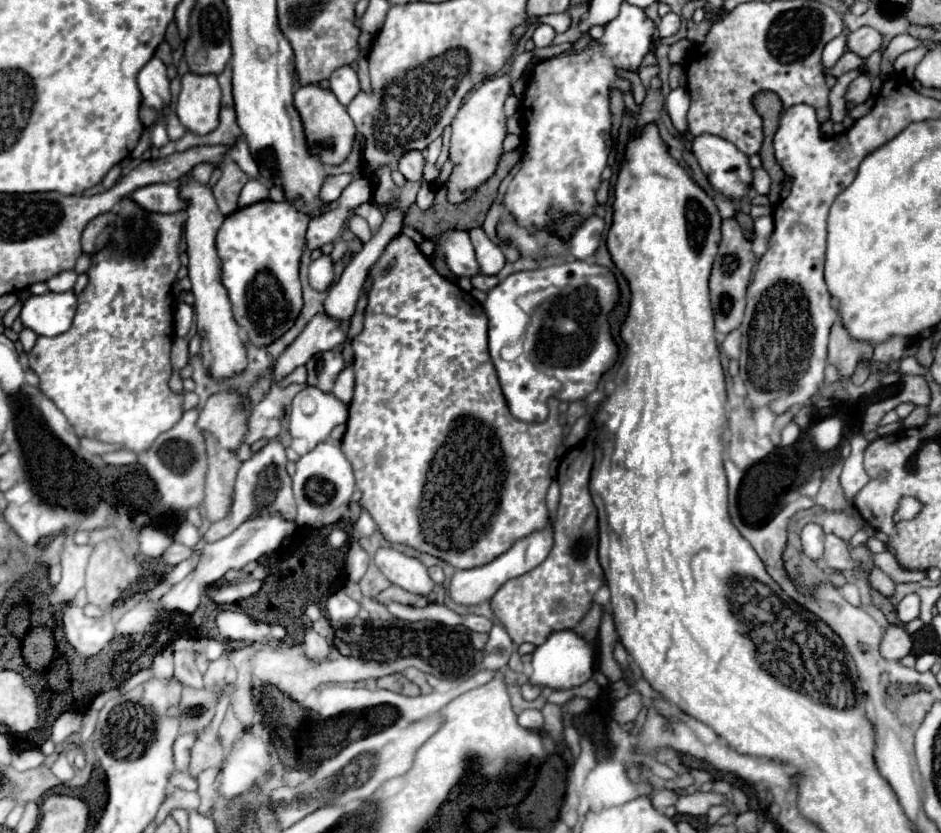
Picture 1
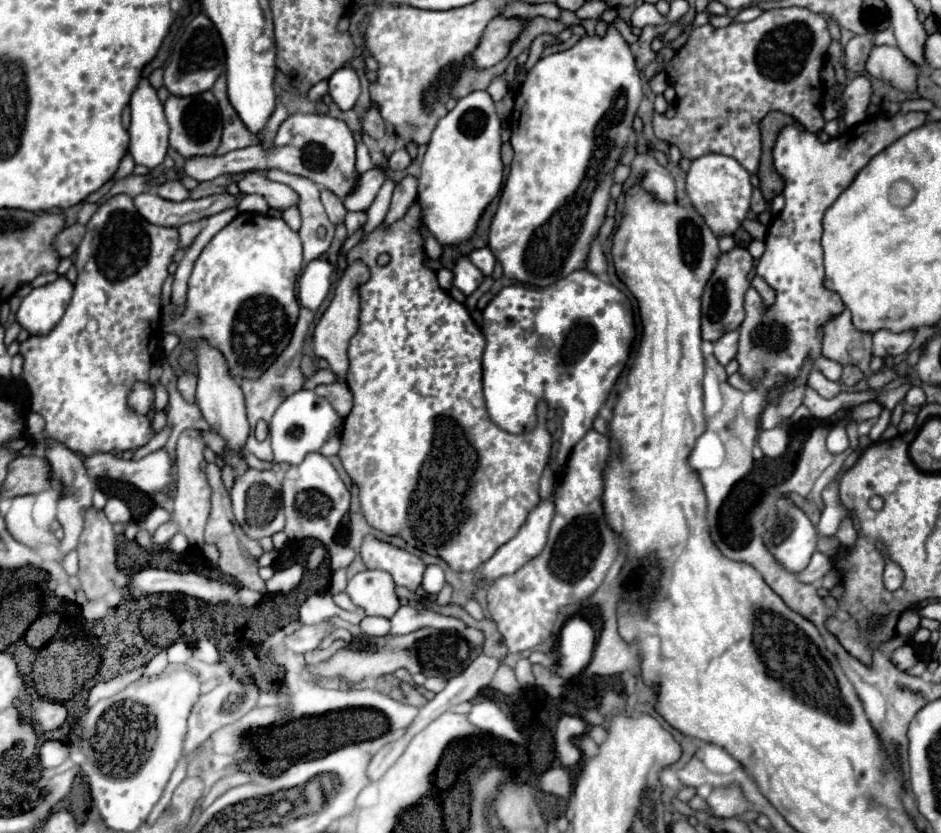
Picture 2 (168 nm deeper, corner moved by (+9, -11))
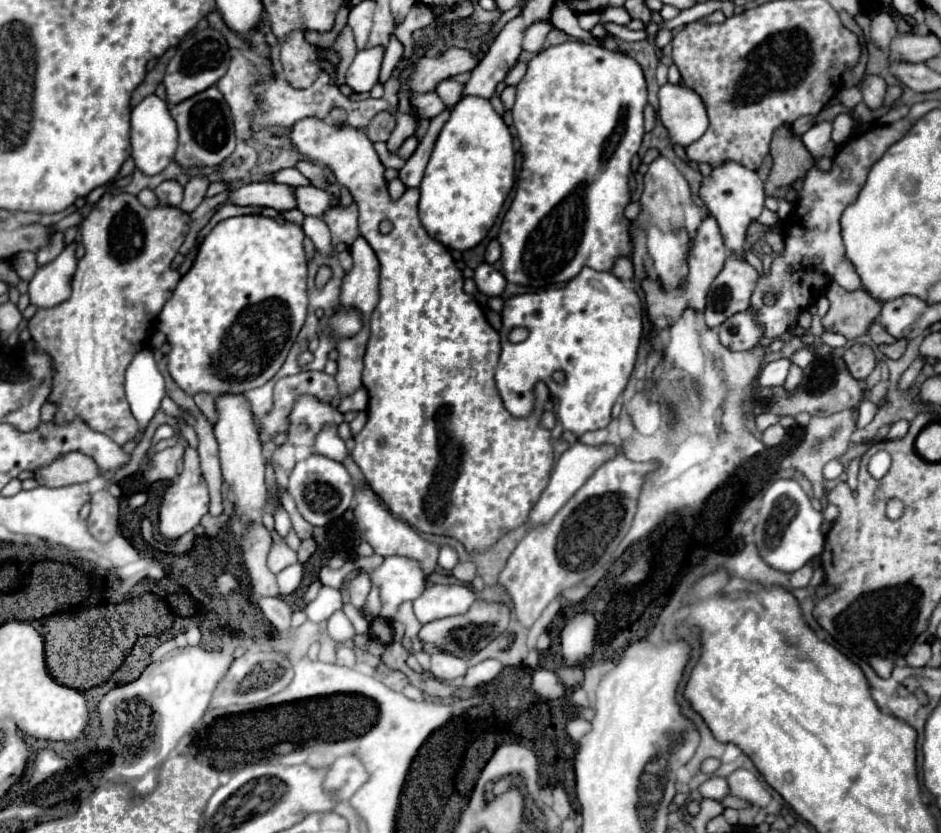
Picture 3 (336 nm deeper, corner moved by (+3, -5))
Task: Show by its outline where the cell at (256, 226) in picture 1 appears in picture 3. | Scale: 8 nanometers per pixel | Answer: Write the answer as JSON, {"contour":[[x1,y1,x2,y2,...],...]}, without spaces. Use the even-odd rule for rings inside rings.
{"contour":[[263,214,221,220,205,236,191,270,179,280,157,322,157,328,171,344,171,352,167,354,169,372,187,394,245,394,251,388,263,386,283,366,307,316,307,258,303,238,305,234,299,224,281,224]]}

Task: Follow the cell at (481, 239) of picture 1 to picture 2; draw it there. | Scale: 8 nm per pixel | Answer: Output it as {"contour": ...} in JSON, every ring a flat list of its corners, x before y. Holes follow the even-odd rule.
{"contour":[[489,248,473,250,473,252,469,254,469,260,471,260,479,270,483,270,483,274,485,274,485,276,491,276,493,266,495,266,495,256,491,254,491,250,489,250]]}

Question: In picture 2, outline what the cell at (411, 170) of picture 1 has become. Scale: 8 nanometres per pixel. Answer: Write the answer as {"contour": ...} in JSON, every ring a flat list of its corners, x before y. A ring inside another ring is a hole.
{"contour":[[405,148,393,152,391,158,389,158,389,168,391,168,391,170,405,170,409,164,411,164,411,156,407,154]]}

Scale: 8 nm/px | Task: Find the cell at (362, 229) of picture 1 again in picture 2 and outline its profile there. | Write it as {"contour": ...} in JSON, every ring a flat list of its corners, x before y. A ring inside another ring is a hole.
{"contour":[[321,190,321,202,323,202,325,212,327,212,327,216,329,216,329,220,331,220,333,224,339,224,339,222,345,220,347,210,345,210,343,200,341,200,339,196,335,196,335,194,329,192,329,190]]}

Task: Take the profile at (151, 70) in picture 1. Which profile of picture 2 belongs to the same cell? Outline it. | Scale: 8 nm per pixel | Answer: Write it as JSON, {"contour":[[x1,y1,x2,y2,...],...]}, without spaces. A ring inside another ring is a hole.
{"contour":[[143,78,137,86,137,90,131,96,131,124,129,124,129,136,131,136,131,144,129,144,129,152,135,160,135,164,141,164,149,170,157,168,159,164,163,164,165,156,167,156,167,148,169,148,169,124,165,120,163,114,163,104,157,98,155,88,149,84,147,78]]}

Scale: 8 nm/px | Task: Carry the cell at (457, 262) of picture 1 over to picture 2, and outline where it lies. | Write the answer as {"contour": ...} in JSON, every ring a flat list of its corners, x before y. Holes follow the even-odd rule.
{"contour":[[459,258,453,272,455,272,453,286,457,286,465,296,475,292,479,288,479,284,483,282,483,278,485,278,483,272,477,266,473,266,469,258]]}

